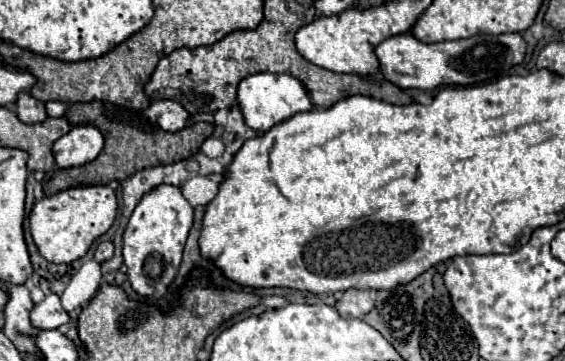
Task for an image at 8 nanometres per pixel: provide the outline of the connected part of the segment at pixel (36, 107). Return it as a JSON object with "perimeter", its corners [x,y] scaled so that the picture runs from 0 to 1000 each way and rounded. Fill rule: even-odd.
{"perimeter":[[[39,252],[28,269],[28,319],[39,341],[74,341],[85,324],[78,285],[60,274],[50,252]]]}

